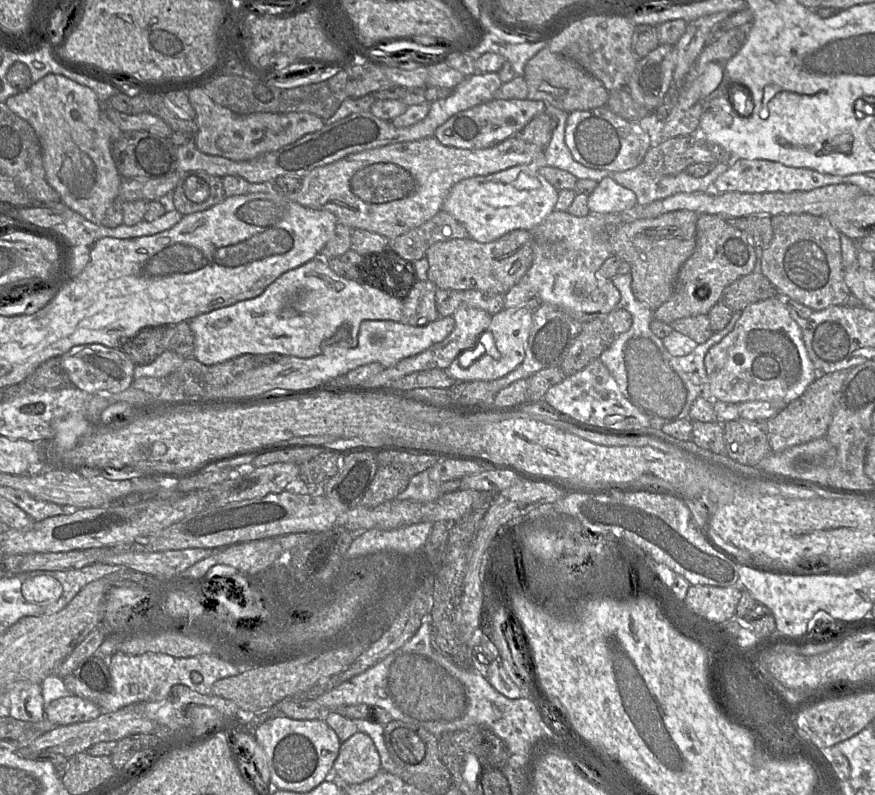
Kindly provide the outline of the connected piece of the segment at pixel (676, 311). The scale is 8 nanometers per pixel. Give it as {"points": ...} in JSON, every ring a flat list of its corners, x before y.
{"points":[[700,214,697,219,697,224,696,224,696,247,693,252,693,254,686,260,686,262,682,265,678,277,676,280,675,284,675,289,672,294,672,296,667,300,665,303,663,303,661,306,659,306,657,309,653,311,653,317,659,321,665,322,667,324,671,324,673,321,685,317,690,317,690,316,696,316,696,315,707,315,709,311,712,309,712,307,721,301,722,298,722,293,724,289,735,282,737,279,746,276,754,271,755,263,756,263,756,252,755,252,755,247,754,242,746,235,746,233,742,232,741,230,733,227,728,219,735,219,735,218,723,218,720,216,716,215,711,215,711,214]]}

